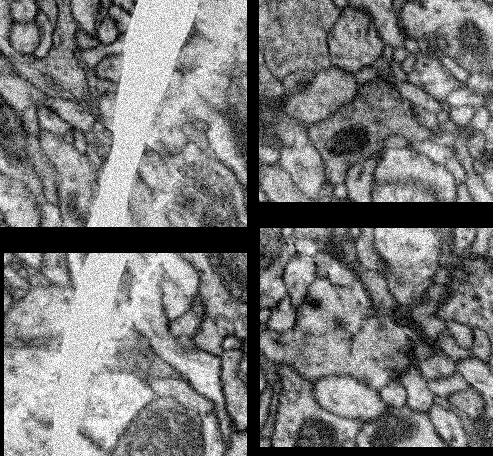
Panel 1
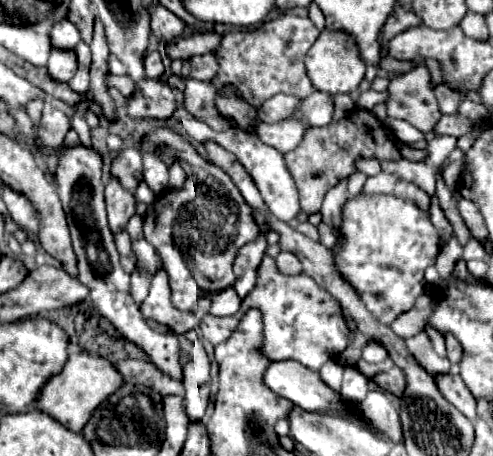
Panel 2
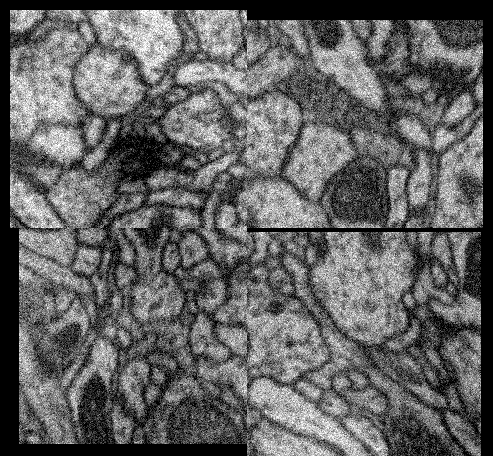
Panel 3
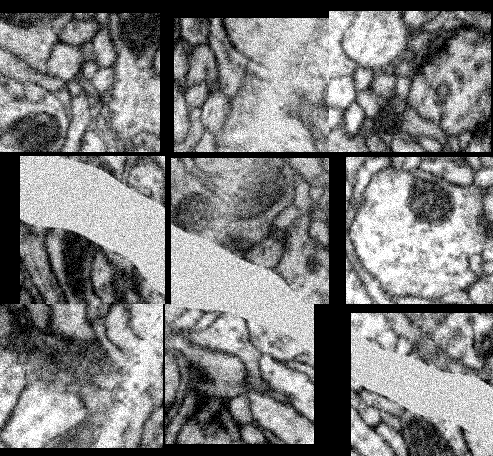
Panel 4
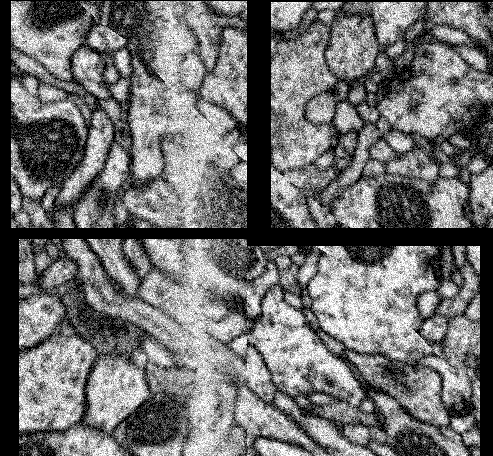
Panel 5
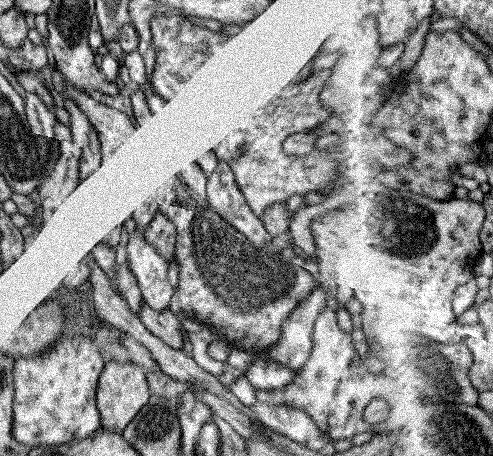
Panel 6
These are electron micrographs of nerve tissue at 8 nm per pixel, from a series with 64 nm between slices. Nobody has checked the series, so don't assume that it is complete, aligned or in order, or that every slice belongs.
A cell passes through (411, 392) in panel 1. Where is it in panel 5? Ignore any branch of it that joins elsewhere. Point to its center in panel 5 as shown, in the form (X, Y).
(360, 434)

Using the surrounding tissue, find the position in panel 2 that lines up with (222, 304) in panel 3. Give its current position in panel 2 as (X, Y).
(208, 78)

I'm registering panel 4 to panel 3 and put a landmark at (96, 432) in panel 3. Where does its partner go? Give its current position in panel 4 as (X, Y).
(77, 266)

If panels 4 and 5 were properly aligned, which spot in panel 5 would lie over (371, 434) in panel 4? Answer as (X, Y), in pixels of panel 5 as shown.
(362, 450)

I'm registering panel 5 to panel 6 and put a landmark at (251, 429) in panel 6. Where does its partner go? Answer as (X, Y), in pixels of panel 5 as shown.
(244, 380)

